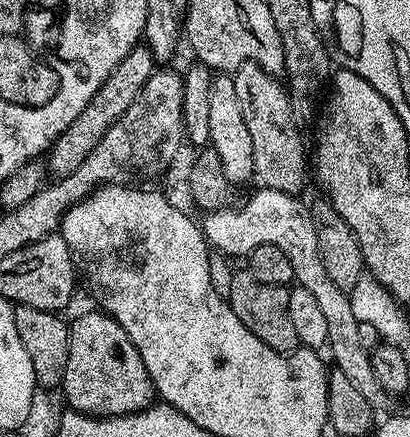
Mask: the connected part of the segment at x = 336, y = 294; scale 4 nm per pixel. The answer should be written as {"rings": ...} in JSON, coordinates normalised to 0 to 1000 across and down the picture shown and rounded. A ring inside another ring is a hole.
{"rings":[[[634,430],[620,437],[588,474],[580,469],[556,481],[515,481],[493,497],[500,501],[488,501],[490,533],[502,554],[522,574],[549,586],[602,586],[615,572],[632,568],[632,558],[671,558],[671,568],[690,568],[690,577],[700,577],[700,595],[710,595],[722,652],[749,659],[771,680],[790,730],[798,732],[798,801],[812,808],[810,835],[837,851],[837,860],[846,860],[846,870],[856,870],[856,879],[866,879],[866,888],[876,888],[876,897],[900,920],[927,924],[929,918],[941,918],[944,904],[924,888],[915,851],[905,851],[905,824],[893,794],[880,794],[880,783],[871,776],[876,744],[856,709],[851,675],[810,645],[807,632],[798,632],[798,613],[778,586],[778,549],[768,540],[756,474],[741,471],[732,451],[710,444]]]}

